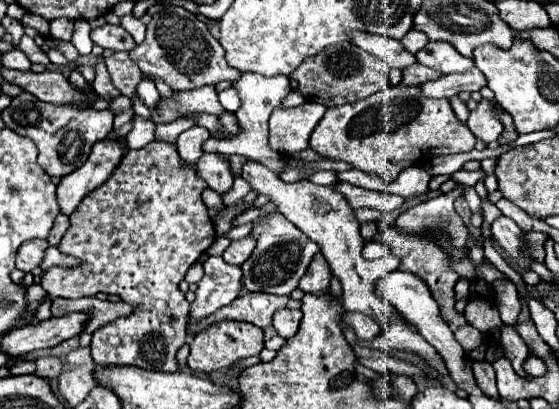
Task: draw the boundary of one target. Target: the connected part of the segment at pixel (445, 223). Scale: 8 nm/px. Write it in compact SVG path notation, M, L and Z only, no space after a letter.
M458 183L452 191L442 193L434 199L422 201L416 207L404 211L396 225L404 231L418 231L430 237L428 229L440 229L450 233L452 247L468 247L468 229L464 227L462 219L454 211L454 201L464 195L464 187Z

